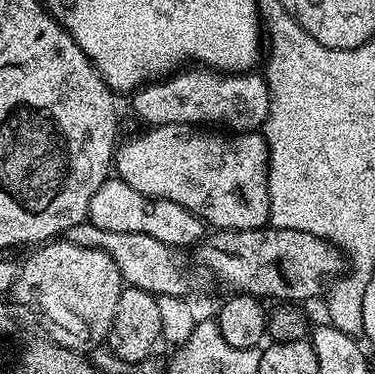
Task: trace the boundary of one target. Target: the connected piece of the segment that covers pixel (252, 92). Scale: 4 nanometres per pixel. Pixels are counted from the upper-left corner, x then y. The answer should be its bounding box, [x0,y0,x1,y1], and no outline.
[130,65,271,133]

